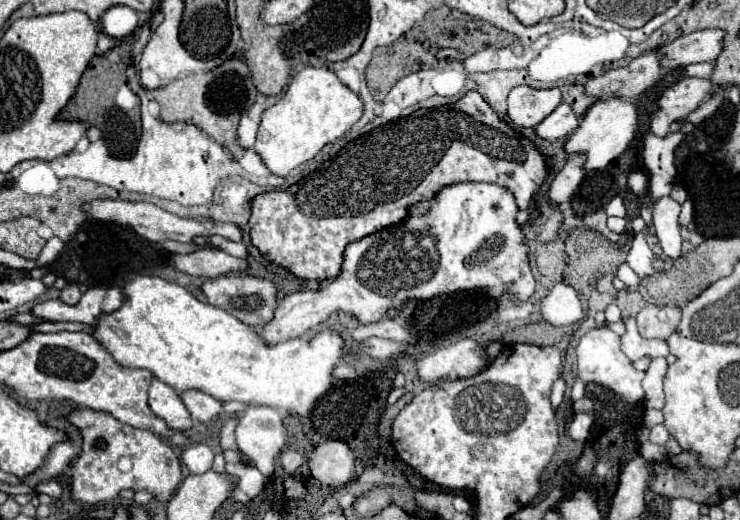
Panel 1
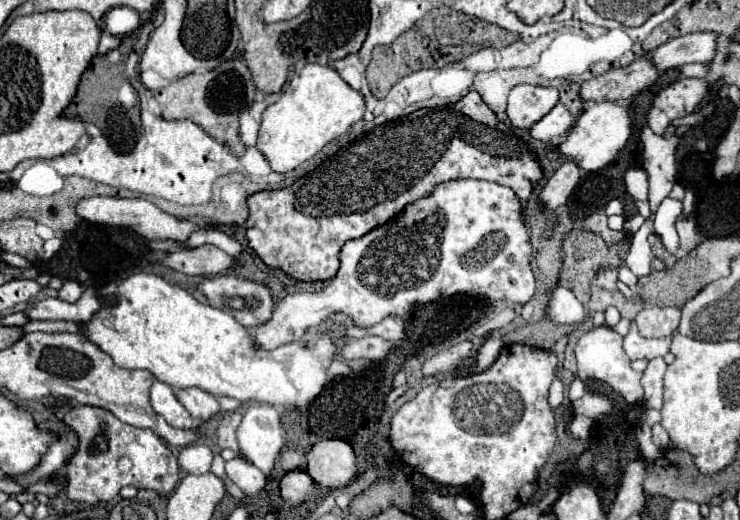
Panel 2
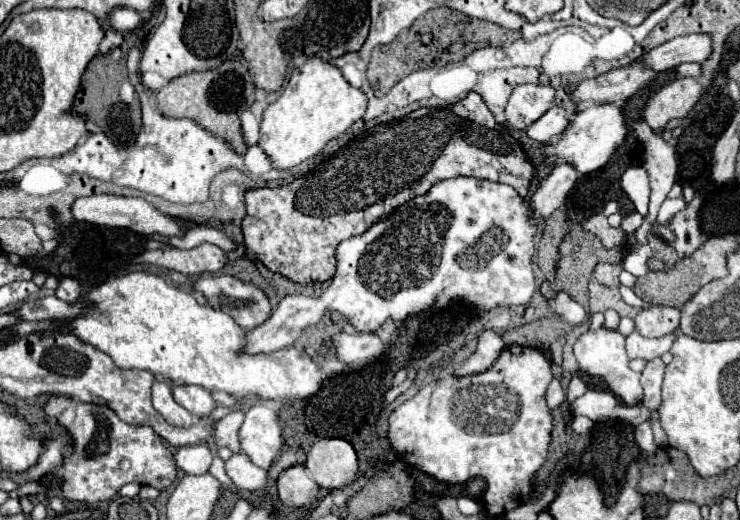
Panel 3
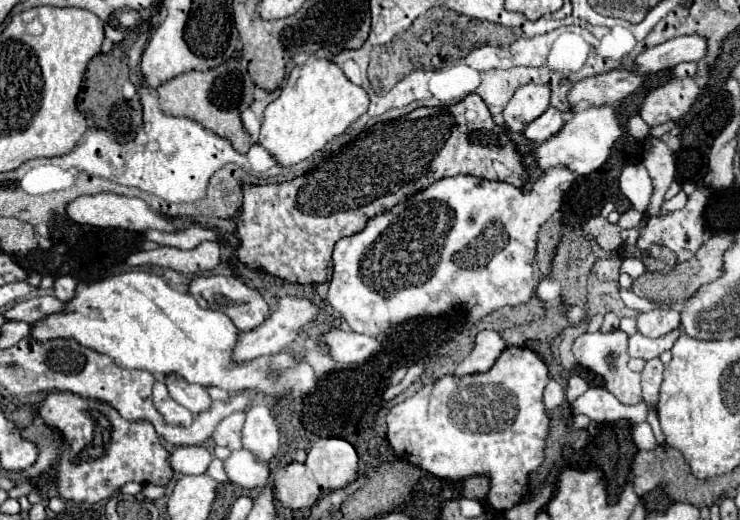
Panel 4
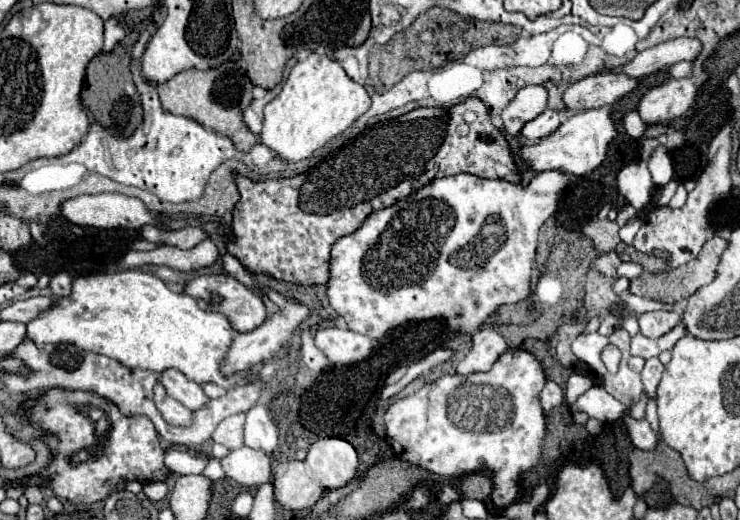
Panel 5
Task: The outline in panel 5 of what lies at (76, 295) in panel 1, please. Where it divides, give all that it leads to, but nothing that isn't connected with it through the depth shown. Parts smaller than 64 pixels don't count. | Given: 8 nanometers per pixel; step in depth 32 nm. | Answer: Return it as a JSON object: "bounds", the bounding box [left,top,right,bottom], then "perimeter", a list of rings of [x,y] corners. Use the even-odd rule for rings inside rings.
{"bounds":[50,272,72,296],"perimeter":[[[56,272],[54,276],[50,276],[50,290],[58,296],[66,296],[70,292],[72,286],[72,276],[68,272]]]}

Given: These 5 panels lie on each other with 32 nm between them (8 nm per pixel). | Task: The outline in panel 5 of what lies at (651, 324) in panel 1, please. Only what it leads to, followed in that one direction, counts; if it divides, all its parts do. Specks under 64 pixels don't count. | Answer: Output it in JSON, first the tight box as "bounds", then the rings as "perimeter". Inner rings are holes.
{"bounds":[638,312,680,338],"perimeter":[[[646,312],[638,316],[638,322],[644,336],[660,338],[680,322],[680,316],[676,312]]]}

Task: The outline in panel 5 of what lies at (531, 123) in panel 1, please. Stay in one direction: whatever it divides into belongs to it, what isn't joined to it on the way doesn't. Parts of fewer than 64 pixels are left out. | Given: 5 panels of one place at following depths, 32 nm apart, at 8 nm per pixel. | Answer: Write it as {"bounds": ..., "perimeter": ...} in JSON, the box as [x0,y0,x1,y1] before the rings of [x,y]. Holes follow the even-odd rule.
{"bounds":[502,86,548,136],"perimeter":[[[526,86],[502,112],[502,132],[516,136],[520,128],[546,110],[548,94],[542,86]]]}

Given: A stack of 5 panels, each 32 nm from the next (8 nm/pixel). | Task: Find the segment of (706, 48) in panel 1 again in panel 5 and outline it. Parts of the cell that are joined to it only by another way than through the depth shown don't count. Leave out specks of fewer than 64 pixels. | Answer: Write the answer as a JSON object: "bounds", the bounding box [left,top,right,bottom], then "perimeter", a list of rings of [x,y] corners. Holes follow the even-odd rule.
{"bounds":[606,38,700,78],"perimeter":[[[676,38],[658,46],[652,46],[644,52],[640,52],[636,58],[632,58],[630,62],[616,66],[616,68],[608,68],[606,72],[616,72],[616,74],[626,74],[632,78],[640,78],[644,74],[652,74],[658,72],[670,64],[682,62],[682,60],[694,60],[700,52],[700,42],[694,38]]]}

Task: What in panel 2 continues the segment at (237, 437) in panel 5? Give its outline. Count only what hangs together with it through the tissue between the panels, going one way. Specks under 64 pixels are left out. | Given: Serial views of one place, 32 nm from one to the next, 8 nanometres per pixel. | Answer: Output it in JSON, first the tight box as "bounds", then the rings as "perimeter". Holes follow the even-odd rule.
{"bounds":[216,410,242,454],"perimeter":[[[238,410],[226,414],[226,416],[222,418],[218,430],[216,430],[218,446],[220,446],[220,448],[230,448],[230,450],[234,450],[236,454],[240,452],[238,440],[236,440],[236,428],[240,426],[240,416],[242,416],[242,414],[240,414]]]}

